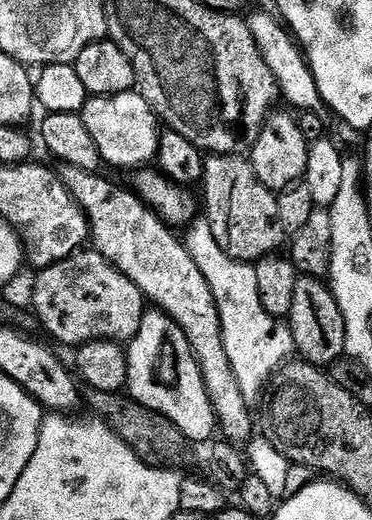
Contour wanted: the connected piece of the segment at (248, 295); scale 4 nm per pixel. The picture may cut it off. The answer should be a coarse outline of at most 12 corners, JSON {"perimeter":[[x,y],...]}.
{"perimeter":[[210,220],[184,244],[222,301],[222,341],[247,402],[295,356],[289,324],[261,305],[253,264]]}

